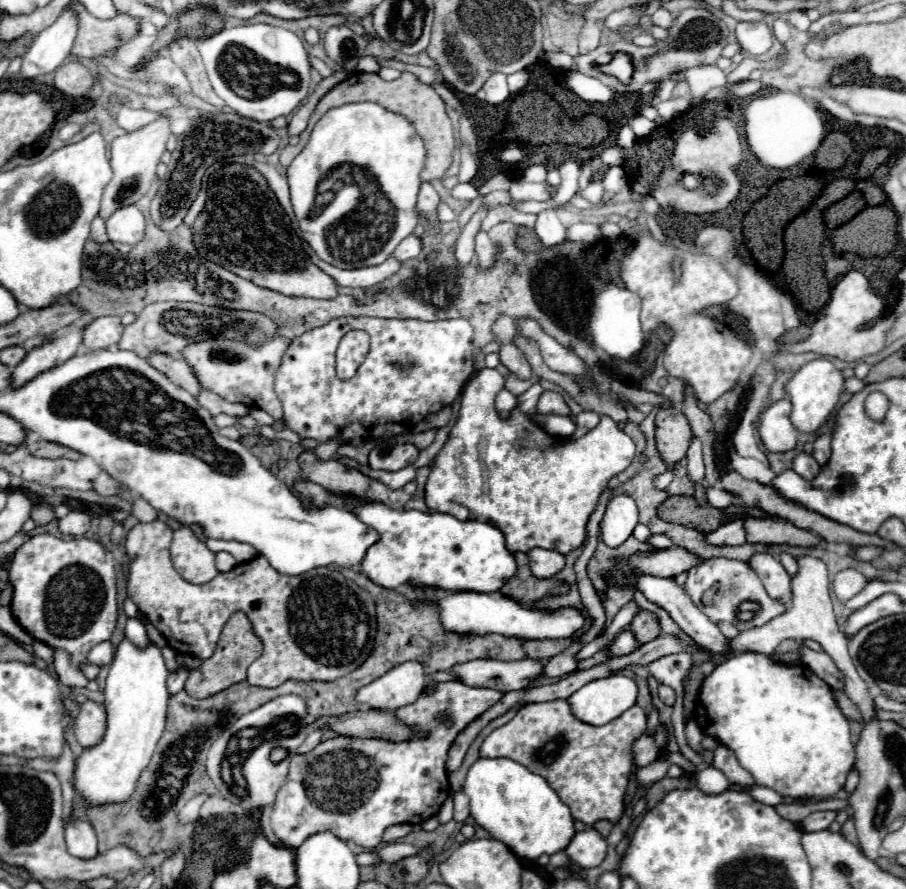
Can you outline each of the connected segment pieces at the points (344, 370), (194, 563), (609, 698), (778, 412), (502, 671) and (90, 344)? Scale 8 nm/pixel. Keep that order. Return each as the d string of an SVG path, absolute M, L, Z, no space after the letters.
M350 331L338 345L336 351L336 373L340 379L348 379L364 363L368 355L368 335L364 331Z
M186 525L174 531L172 563L186 581L194 584L204 584L219 573L214 553Z
M614 673L586 683L568 697L572 713L590 725L606 725L636 705L638 687L634 679Z
M780 399L772 403L764 415L760 417L758 433L762 443L770 451L792 451L798 443L798 431L790 421L792 403L788 399Z
M474 659L454 665L450 673L468 687L492 687L508 693L508 691L524 689L530 681L540 677L542 667L544 663L534 659L524 659L516 663Z
M98 317L86 327L82 349L94 351L102 347L114 347L118 345L122 331L124 327L120 323L120 317Z

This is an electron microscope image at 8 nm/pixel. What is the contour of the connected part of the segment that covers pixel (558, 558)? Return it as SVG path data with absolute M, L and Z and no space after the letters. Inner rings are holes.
M532 549L528 553L528 557L530 557L532 573L540 579L554 577L566 565L566 557L560 555L558 551L550 551L550 549Z

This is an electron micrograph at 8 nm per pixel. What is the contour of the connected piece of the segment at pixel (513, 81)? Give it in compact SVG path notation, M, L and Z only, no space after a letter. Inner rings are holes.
M518 71L518 73L508 75L508 87L510 87L512 93L522 91L526 87L526 83L528 83L528 73L526 71Z

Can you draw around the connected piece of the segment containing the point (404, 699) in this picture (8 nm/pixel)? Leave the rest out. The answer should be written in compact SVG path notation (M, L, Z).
M412 661L394 667L380 679L362 687L354 699L362 709L368 707L378 711L396 711L398 707L414 703L424 687L426 673L420 663Z

